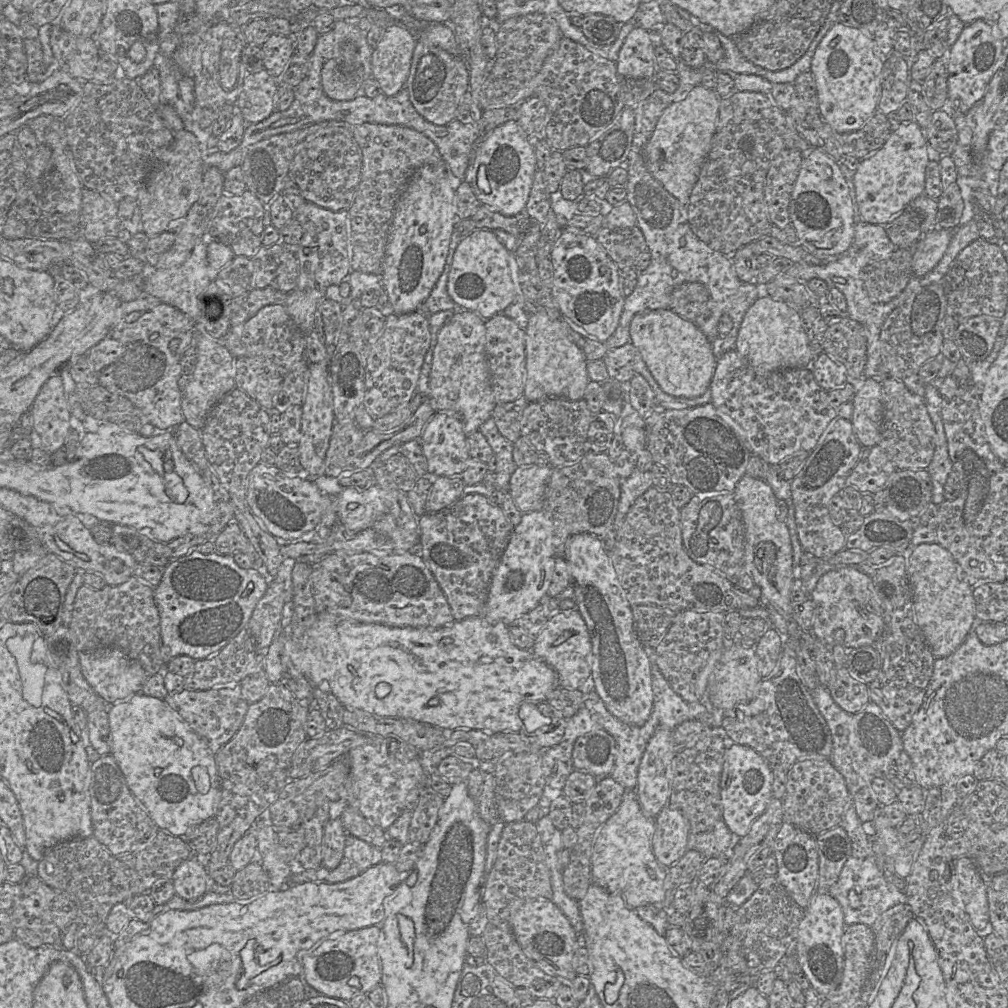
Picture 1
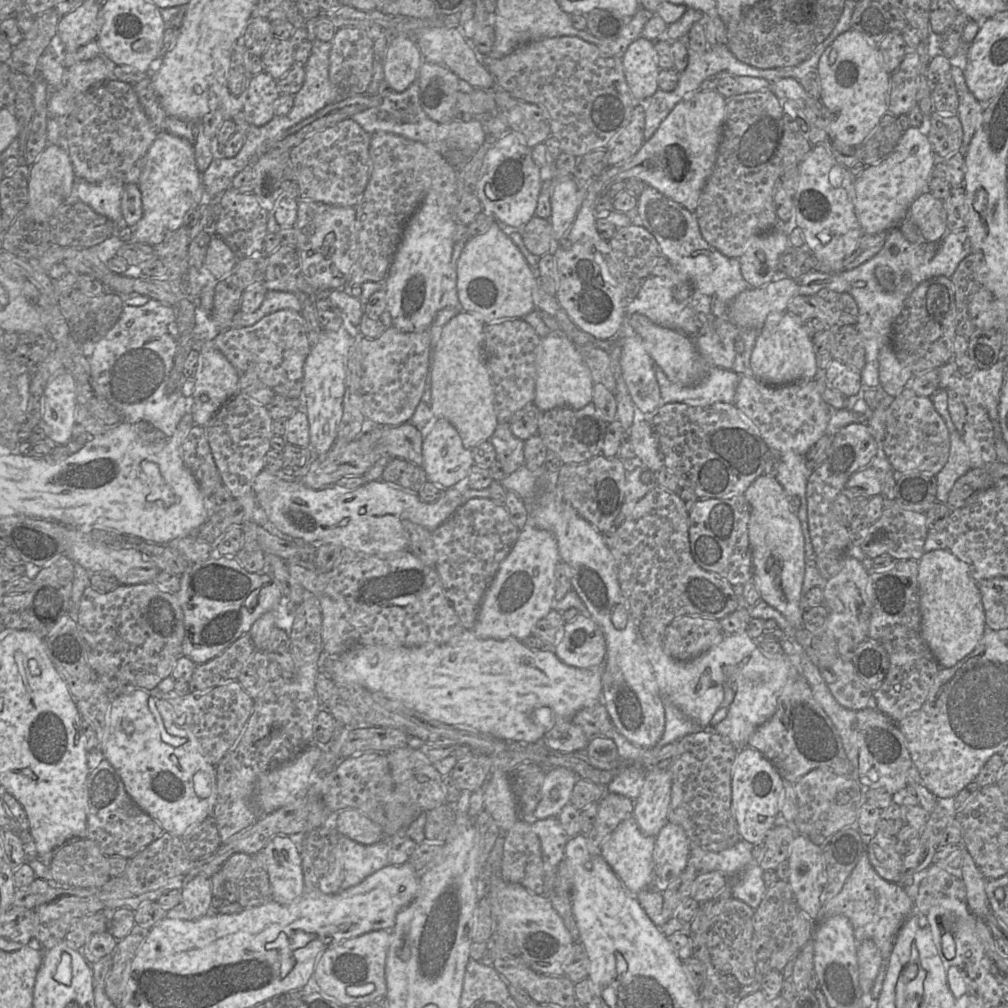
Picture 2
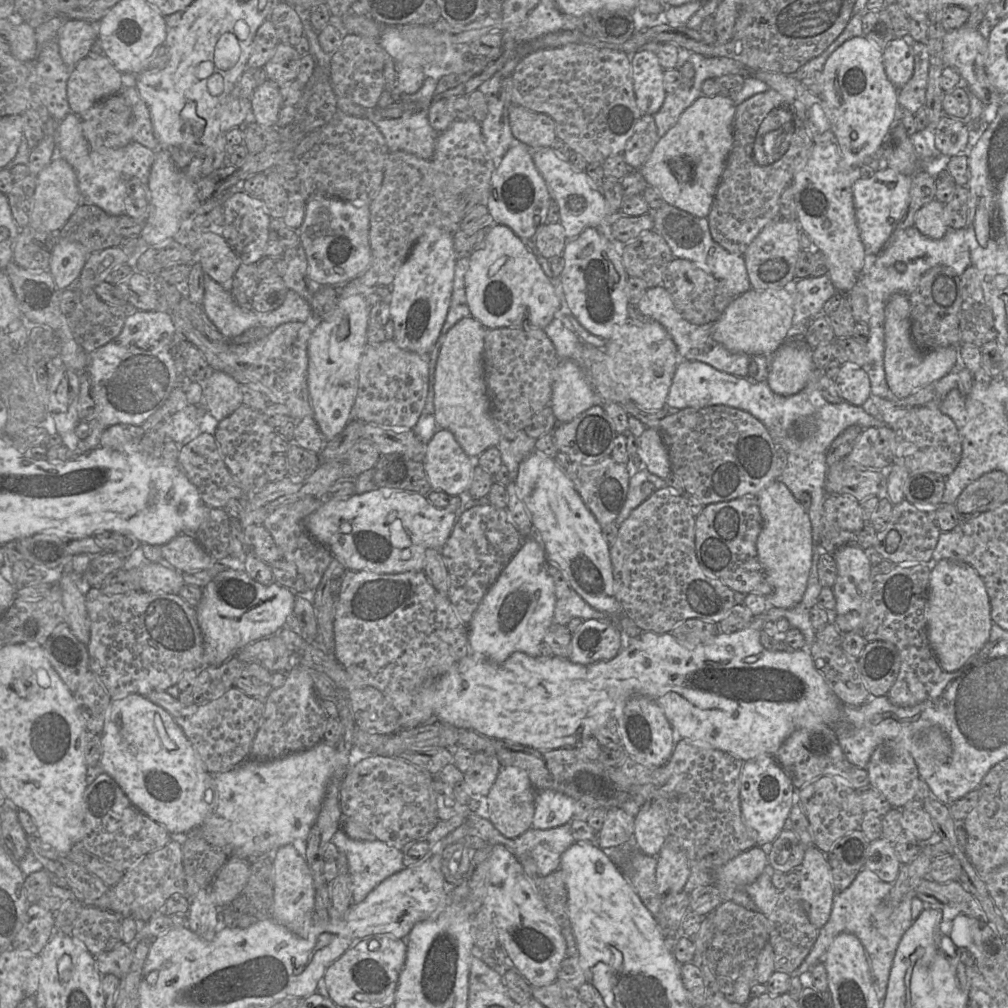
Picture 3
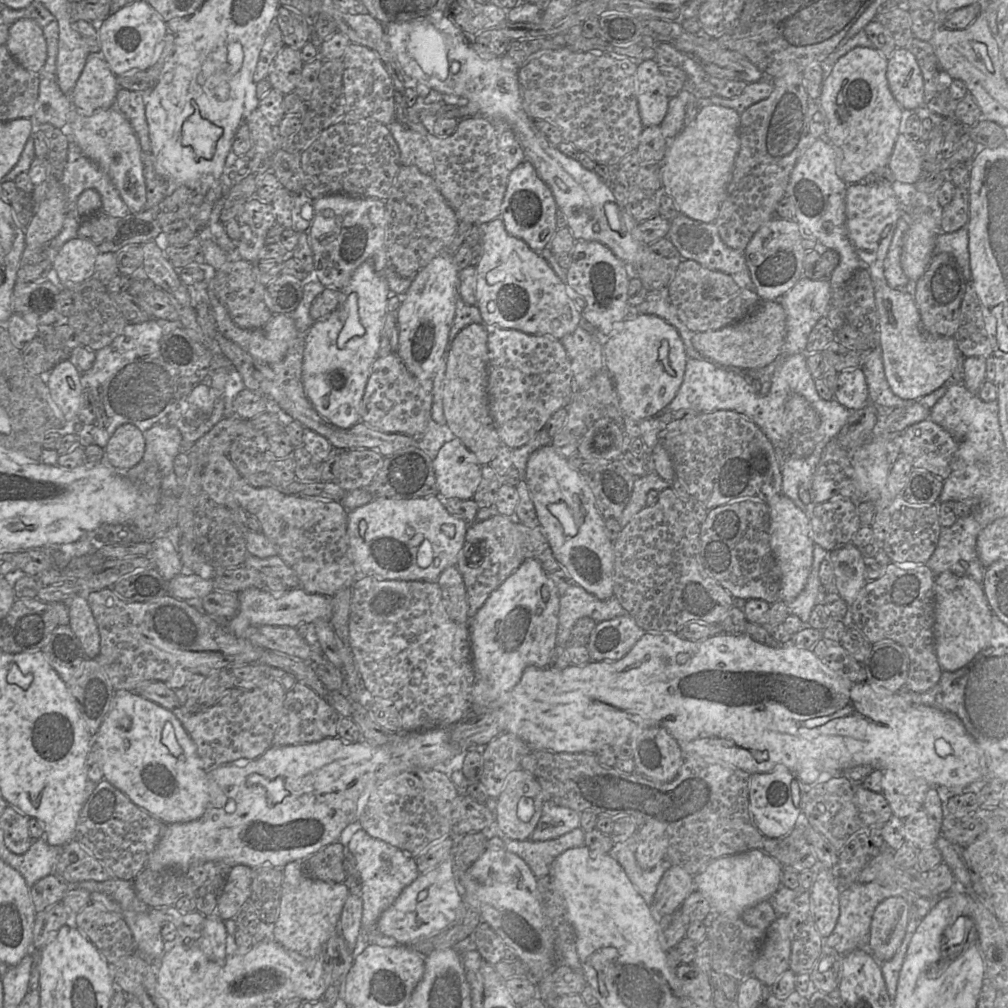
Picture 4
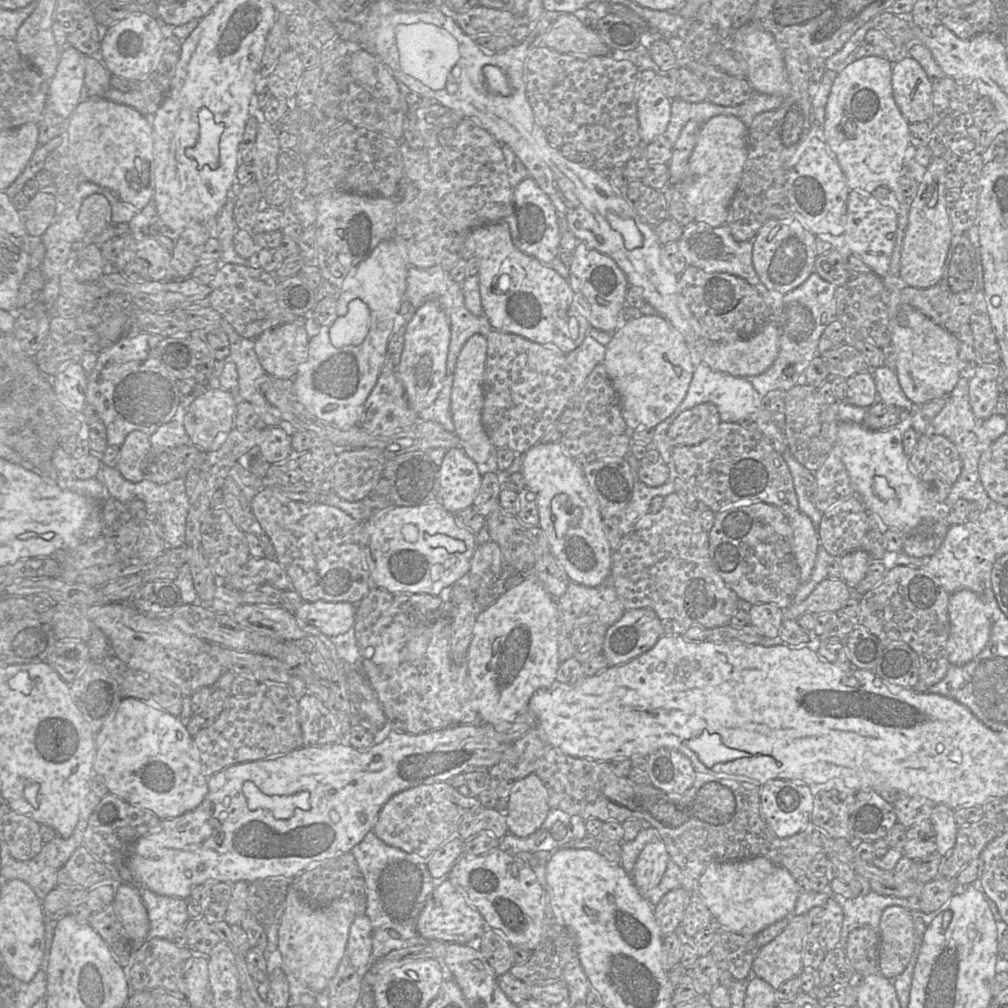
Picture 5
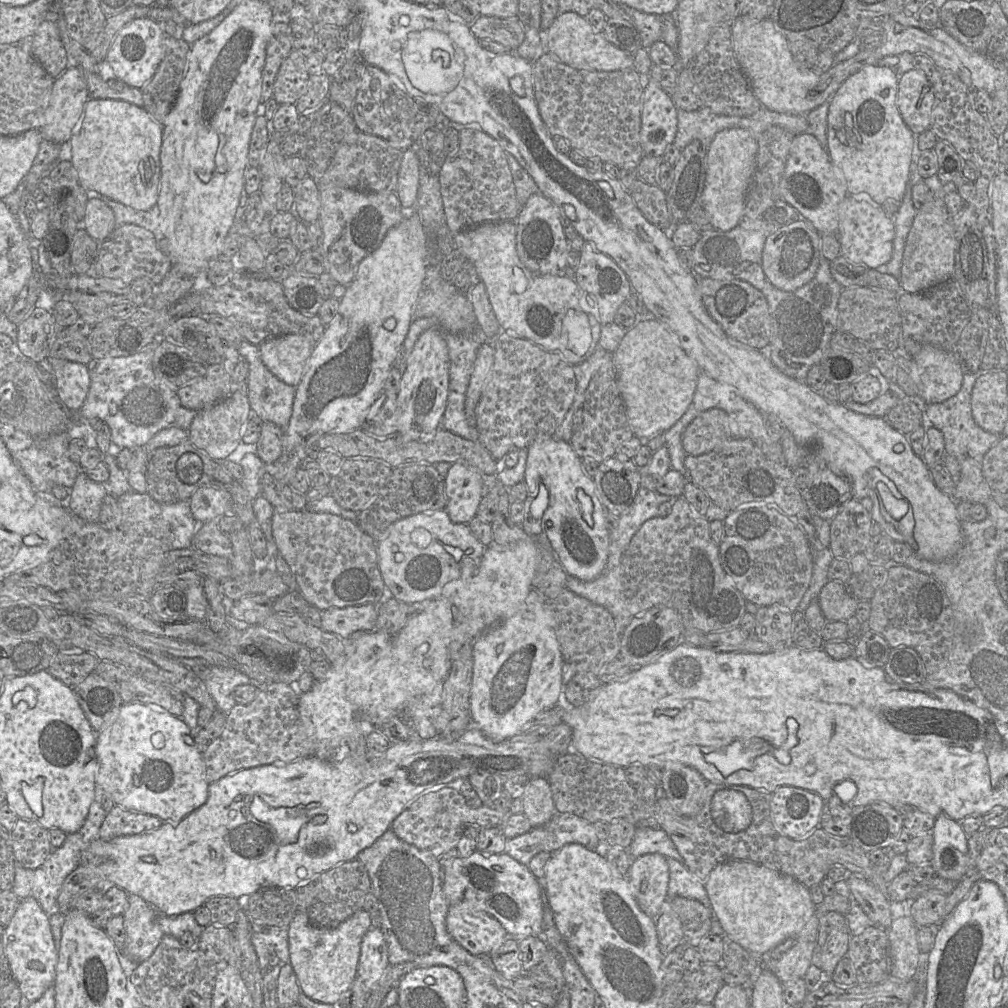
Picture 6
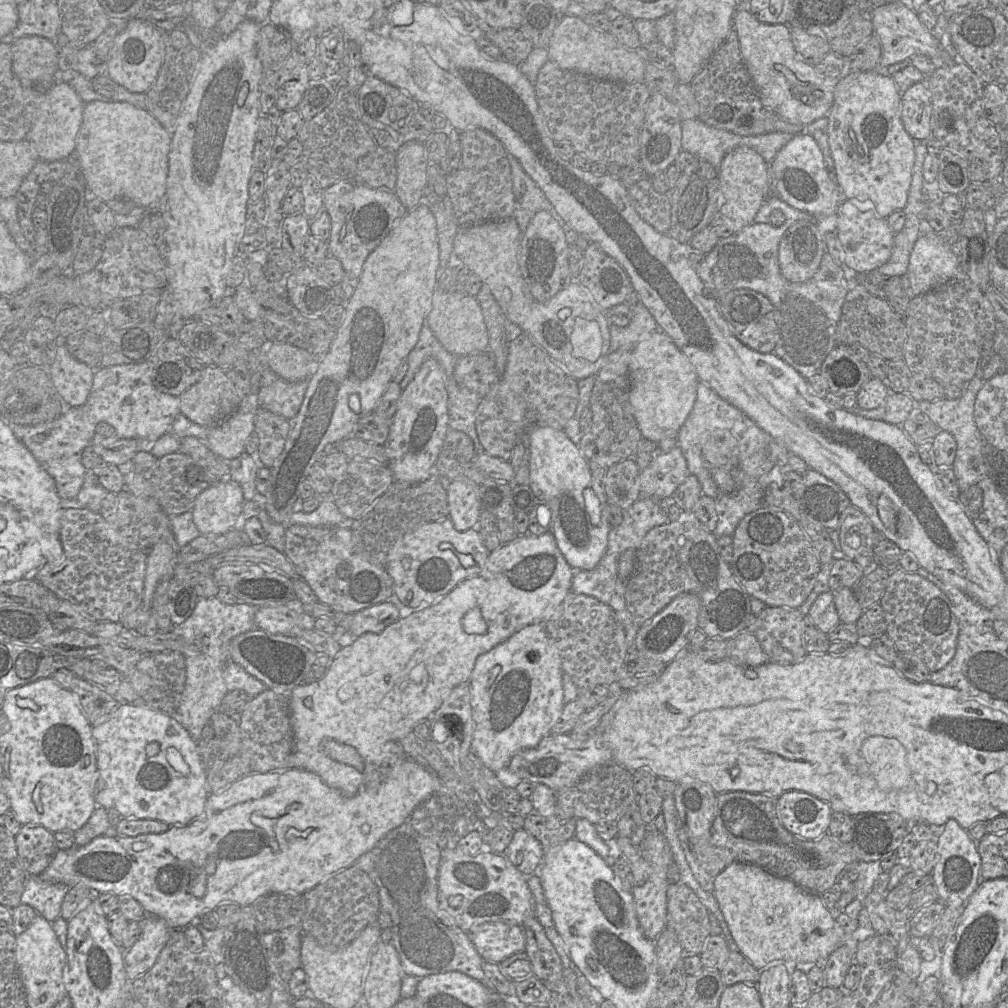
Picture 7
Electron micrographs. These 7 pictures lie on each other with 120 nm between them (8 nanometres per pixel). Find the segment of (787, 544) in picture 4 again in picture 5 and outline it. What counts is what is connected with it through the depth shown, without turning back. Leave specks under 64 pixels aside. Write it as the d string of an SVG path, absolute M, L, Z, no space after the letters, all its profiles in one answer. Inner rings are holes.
M801 511L794 517L788 517L793 530L793 553L800 571L800 583L806 583L810 580L813 573L818 547L820 546L818 530L812 523L811 519Z

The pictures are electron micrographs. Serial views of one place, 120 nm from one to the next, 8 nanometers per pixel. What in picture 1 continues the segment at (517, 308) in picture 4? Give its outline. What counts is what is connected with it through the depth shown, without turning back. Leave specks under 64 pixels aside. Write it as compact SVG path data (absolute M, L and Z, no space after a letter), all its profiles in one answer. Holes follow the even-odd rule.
M475 229L458 244L448 274L447 292L457 305L477 313L485 320L502 313L506 307L514 303L516 294L520 292L517 264L511 252L506 249L492 230Z

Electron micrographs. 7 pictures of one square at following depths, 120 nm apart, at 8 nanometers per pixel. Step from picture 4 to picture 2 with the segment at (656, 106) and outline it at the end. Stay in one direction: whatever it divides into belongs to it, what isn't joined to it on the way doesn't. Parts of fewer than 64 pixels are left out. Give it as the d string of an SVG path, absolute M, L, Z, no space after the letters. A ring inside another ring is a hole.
M640 36L622 57L625 79L636 103L644 104L659 89L658 55L655 43Z

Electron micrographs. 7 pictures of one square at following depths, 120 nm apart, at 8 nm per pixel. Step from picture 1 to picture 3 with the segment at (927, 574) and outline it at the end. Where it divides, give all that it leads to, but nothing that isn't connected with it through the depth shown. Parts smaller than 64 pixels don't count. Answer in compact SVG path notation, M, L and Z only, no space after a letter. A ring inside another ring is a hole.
M942 559L932 565L927 602L927 635L941 668L955 672L989 639L991 606L983 578L966 562Z

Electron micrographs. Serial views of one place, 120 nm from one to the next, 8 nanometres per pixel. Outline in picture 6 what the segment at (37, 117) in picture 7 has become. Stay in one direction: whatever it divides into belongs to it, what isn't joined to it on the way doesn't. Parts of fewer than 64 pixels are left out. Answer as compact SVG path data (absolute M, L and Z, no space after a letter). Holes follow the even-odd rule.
M68 67L53 82L40 128L42 138L58 144L69 142L88 99L84 72Z

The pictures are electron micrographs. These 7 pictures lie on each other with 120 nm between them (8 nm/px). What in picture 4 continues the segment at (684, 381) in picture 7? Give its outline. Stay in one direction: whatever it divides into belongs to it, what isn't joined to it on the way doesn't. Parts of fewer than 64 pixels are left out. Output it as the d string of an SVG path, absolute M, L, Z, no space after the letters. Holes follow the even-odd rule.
M657 315L623 320L603 342L604 368L610 374L625 417L636 422L661 414L676 396L688 356L677 329Z

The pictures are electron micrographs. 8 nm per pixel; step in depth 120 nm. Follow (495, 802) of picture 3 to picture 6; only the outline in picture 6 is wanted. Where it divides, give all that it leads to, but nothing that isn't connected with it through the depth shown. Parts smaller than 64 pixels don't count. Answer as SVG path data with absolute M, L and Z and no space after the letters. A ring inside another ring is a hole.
M545 777L531 779L521 800L523 814L532 828L543 826L556 813L551 787Z

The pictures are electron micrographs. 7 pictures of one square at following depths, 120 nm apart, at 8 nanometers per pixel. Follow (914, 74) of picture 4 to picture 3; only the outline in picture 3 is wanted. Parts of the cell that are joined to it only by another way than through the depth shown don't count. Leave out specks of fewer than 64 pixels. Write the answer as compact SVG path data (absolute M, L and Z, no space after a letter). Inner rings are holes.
M894 38L882 51L883 66L888 79L899 89L912 77L914 54L912 45L904 38Z

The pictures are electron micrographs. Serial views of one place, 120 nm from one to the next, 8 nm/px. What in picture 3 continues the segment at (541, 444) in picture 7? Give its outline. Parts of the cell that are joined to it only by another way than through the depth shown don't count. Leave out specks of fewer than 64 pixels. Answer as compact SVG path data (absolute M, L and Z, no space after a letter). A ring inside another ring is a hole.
M532 452L520 463L515 482L547 561L561 570L570 588L587 604L618 619L623 614L615 593L610 544L604 539L601 525L584 504L566 472L553 458Z

